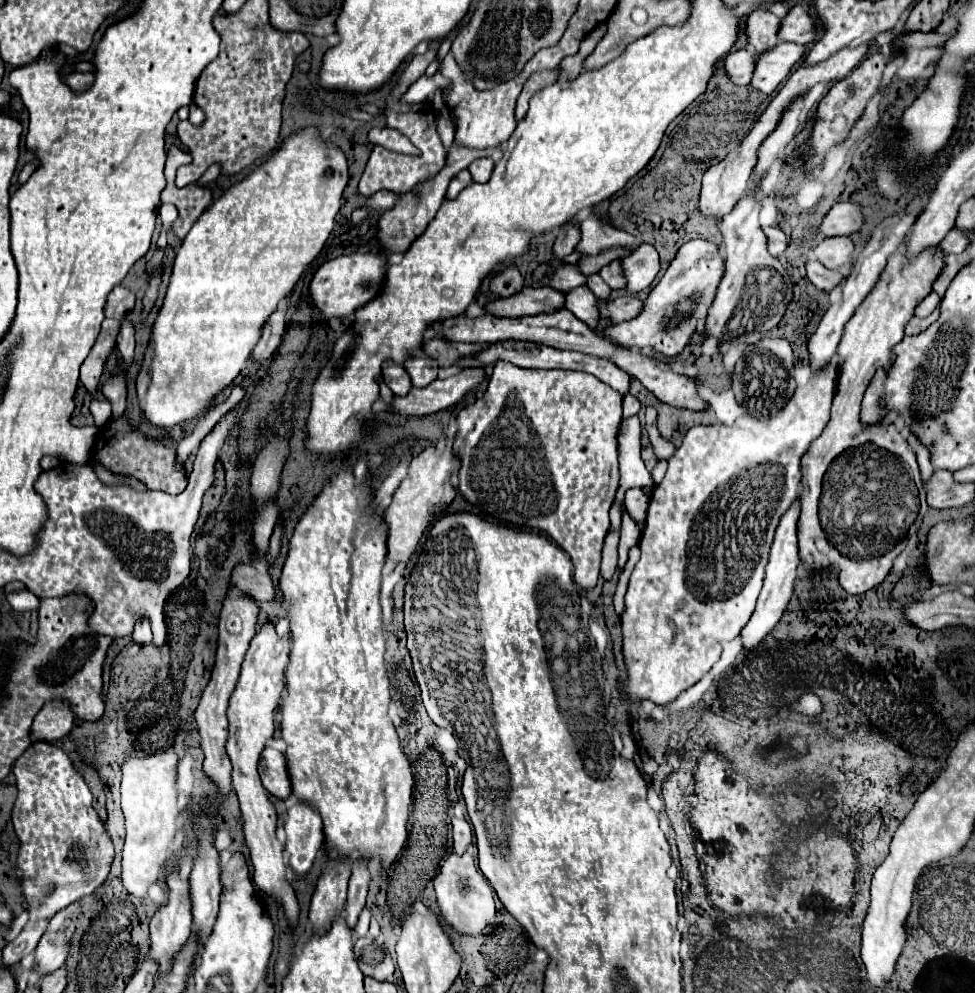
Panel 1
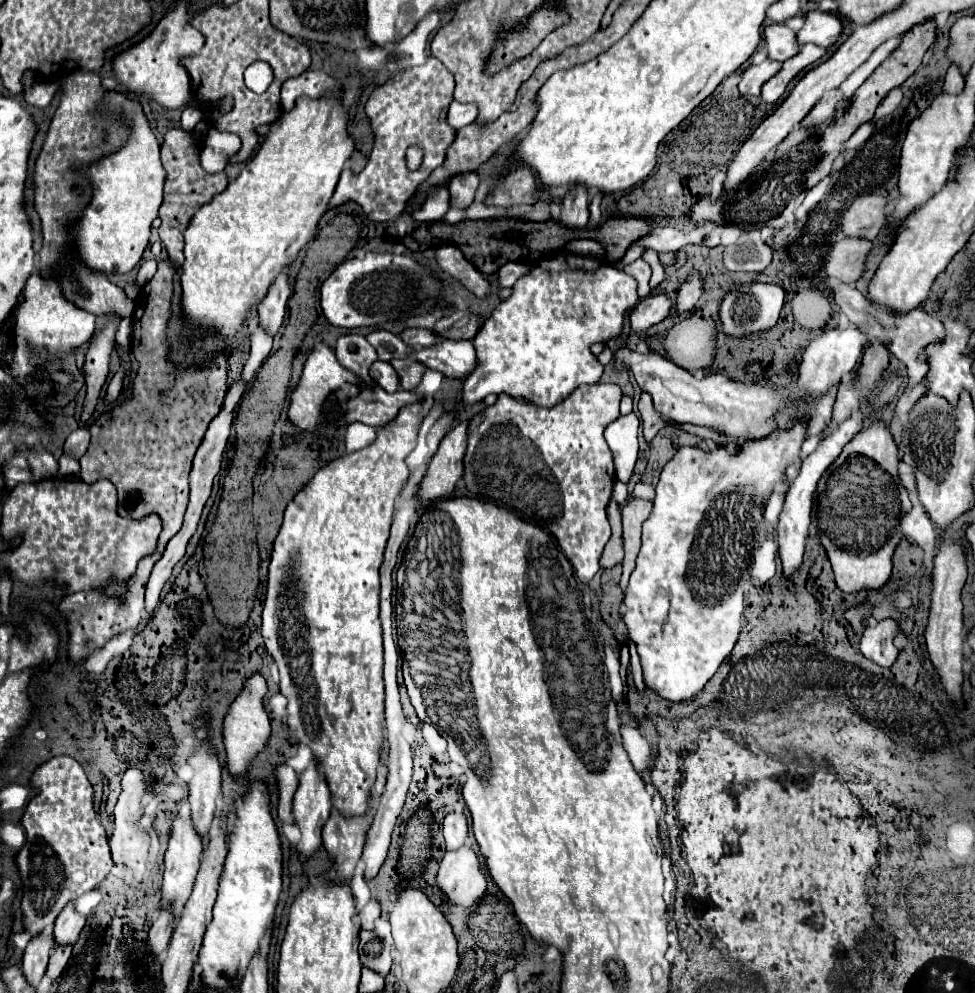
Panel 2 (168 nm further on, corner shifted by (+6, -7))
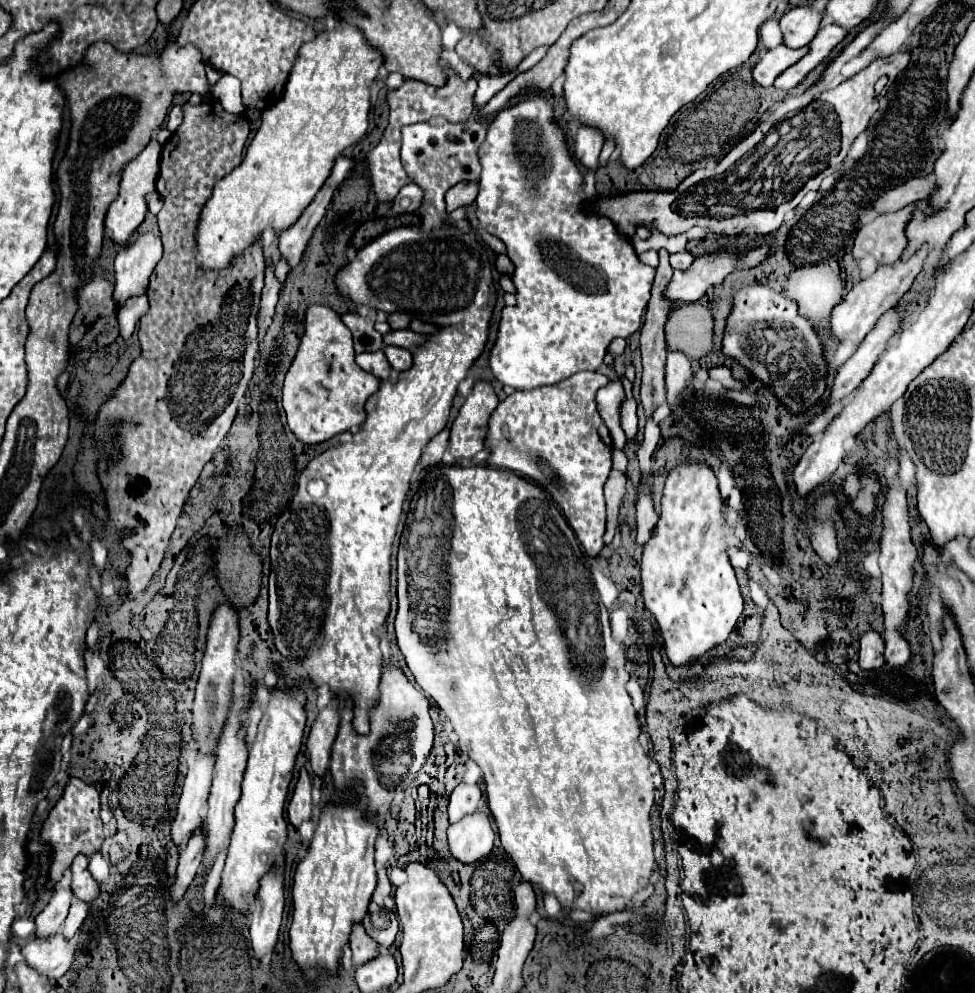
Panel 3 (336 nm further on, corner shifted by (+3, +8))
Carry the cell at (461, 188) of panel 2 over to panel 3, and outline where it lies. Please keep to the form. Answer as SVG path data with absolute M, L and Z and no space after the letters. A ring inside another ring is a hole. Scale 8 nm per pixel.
M458 183L452 189L448 189L448 193L446 193L446 209L448 209L448 213L452 213L458 207L468 207L470 203L474 203L476 193L478 193L476 183Z

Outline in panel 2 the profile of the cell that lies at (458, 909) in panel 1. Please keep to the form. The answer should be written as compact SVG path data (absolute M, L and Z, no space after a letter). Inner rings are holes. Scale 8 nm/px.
M467 846L455 852L445 852L439 862L437 886L455 906L469 910L479 904L487 888L481 856Z

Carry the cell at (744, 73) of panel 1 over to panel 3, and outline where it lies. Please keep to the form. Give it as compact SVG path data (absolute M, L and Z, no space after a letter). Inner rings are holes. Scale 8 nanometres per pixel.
M780 45L776 49L770 49L762 61L752 69L752 75L754 75L754 81L762 87L770 87L774 83L774 79L784 73L790 65L798 63L806 53L808 53L810 47L800 47L800 49L790 49L786 45Z

